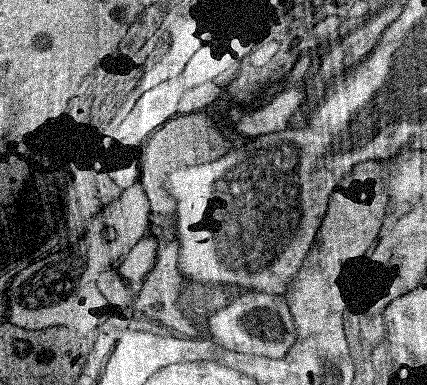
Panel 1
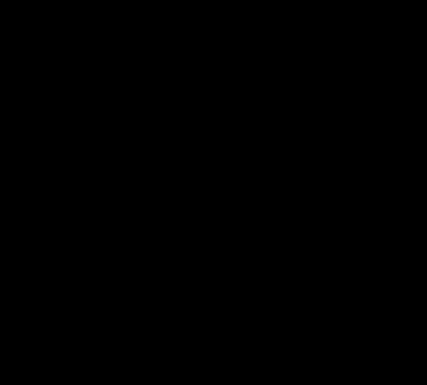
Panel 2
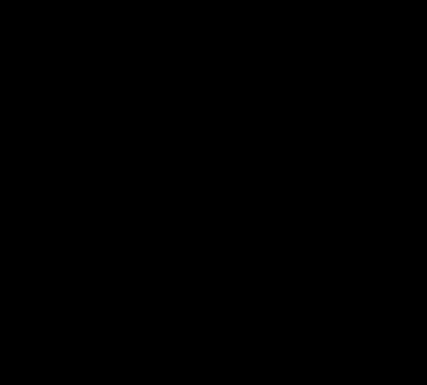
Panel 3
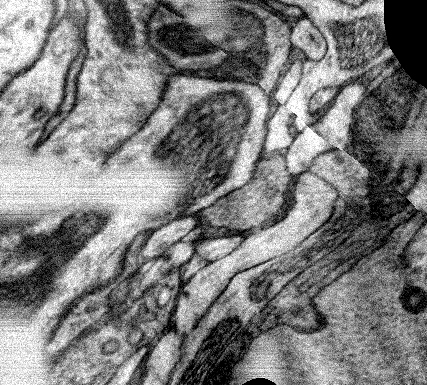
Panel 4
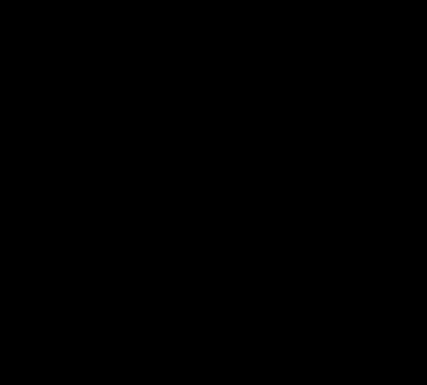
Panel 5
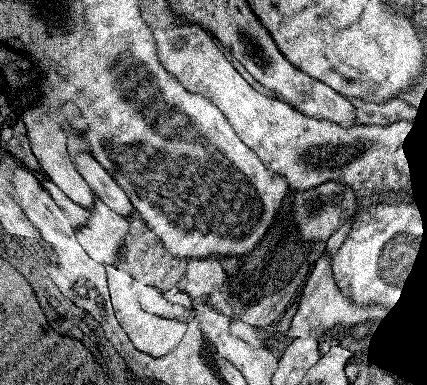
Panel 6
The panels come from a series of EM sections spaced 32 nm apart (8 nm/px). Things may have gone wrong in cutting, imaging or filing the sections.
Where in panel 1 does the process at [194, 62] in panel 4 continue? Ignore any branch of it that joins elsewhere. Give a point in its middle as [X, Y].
[260, 325]

